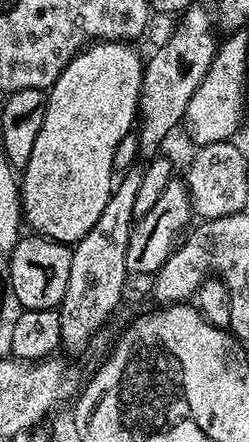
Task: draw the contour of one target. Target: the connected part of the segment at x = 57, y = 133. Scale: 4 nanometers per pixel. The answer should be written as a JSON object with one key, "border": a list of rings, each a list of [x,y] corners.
{"border":[[[119,40],[93,42],[80,50],[47,89],[48,105],[42,118],[42,130],[38,130],[30,162],[26,162],[18,180],[22,220],[27,227],[28,224],[32,227],[29,229],[33,233],[57,240],[59,244],[75,246],[102,215],[114,187],[112,167],[116,164],[116,151],[138,120],[145,61],[142,56],[140,60],[132,48],[135,47],[131,43]]]}

